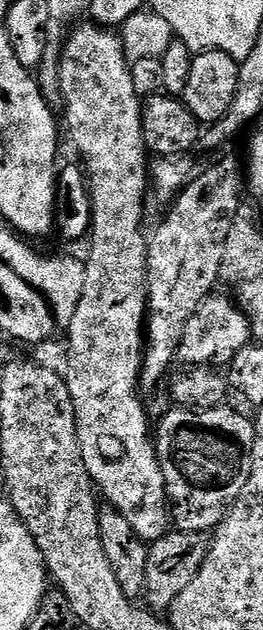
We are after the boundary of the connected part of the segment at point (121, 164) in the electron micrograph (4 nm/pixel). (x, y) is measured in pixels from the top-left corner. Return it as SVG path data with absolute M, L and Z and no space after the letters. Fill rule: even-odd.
M88 21L67 36L60 61L60 97L72 143L80 150L81 157L85 159L83 162L91 172L92 193L92 248L86 256L85 289L78 311L66 328L66 382L76 414L76 436L80 442L82 461L99 494L103 498L105 495L108 498L105 500L116 507L126 521L130 521L140 539L155 541L169 534L170 504L150 427L148 431L148 415L144 412L144 403L140 400L142 395L138 390L144 361L144 320L148 310L149 241L149 236L143 235L140 230L144 227L144 202L148 195L150 199L150 152L144 146L142 97L134 89L130 64L124 55L119 34Z

